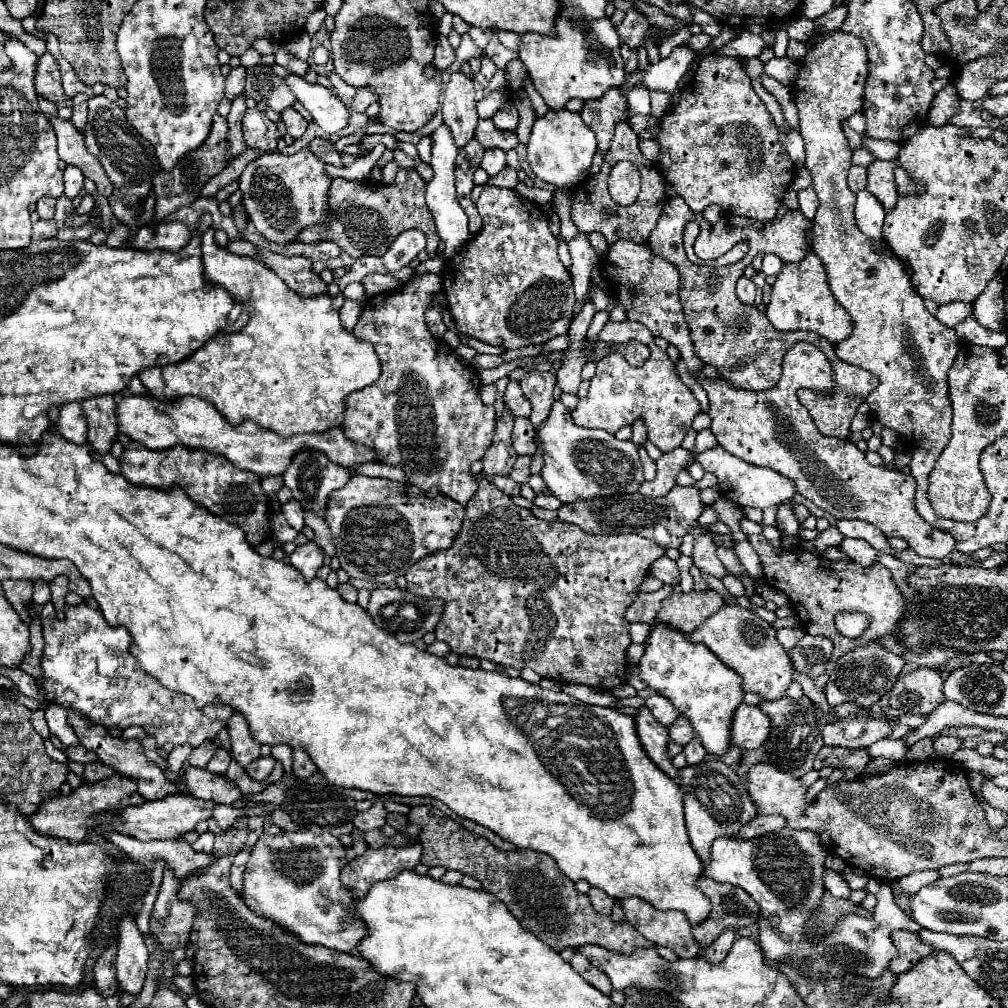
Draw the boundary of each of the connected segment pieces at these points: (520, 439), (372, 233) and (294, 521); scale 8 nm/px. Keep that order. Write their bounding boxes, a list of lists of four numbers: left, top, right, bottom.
[[513,418,535,456],[297,168,439,258],[281,500,305,530]]

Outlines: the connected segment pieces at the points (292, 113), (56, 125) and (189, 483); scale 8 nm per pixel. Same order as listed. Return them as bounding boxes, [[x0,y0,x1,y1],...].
[[281,108,307,140],[51,118,113,198],[119,442,271,546]]

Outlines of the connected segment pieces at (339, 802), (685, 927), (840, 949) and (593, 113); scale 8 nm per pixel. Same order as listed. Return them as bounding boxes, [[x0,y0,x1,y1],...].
[[249,746,355,836],[621,898,701,958],[703,828,921,978],[581,88,627,154]]

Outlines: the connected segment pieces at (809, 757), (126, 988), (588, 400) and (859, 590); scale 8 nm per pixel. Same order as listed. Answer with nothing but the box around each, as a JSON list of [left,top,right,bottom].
[[757,696,827,778],[117,916,149,994],[571,320,701,452],[749,534,905,660]]

